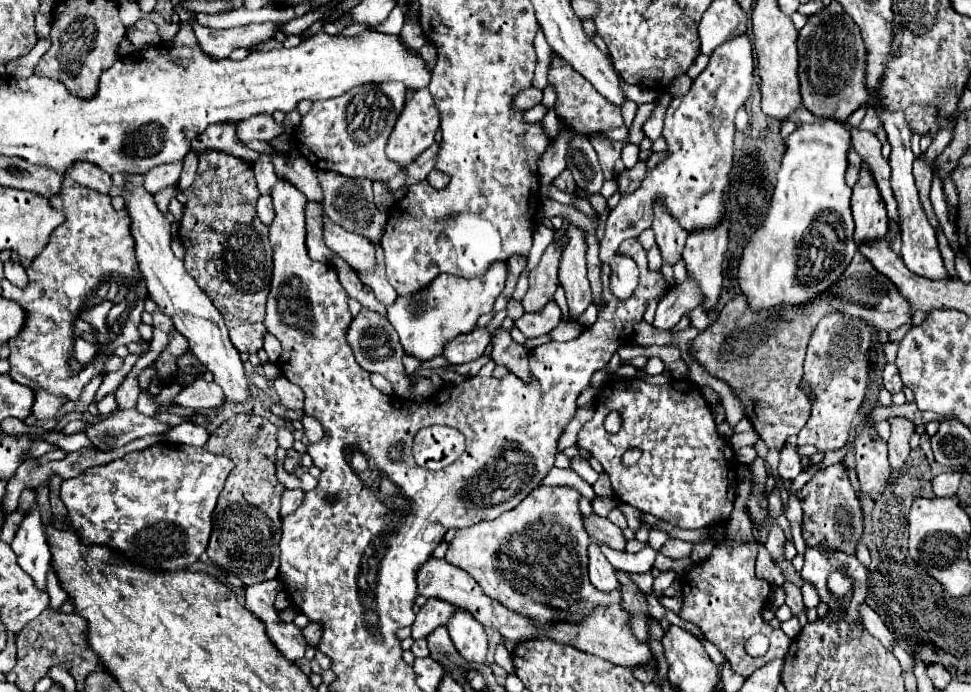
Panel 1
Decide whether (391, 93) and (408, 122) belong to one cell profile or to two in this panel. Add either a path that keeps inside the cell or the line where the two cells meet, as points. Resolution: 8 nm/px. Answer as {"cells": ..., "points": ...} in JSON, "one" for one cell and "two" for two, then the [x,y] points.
{"cells":"two","points":[[401,169],[401,166],[398,166],[386,156],[385,149],[388,138],[396,125],[396,120],[398,120],[404,109],[408,92]]}

